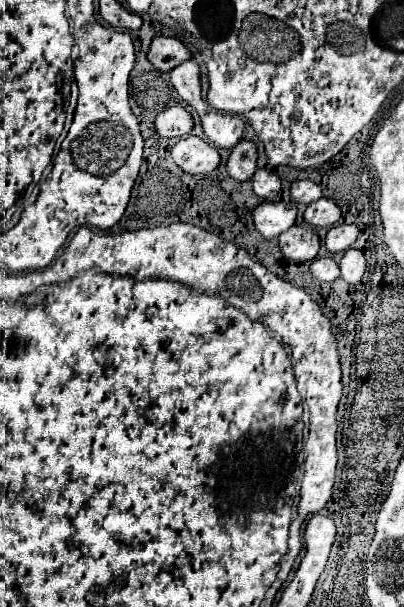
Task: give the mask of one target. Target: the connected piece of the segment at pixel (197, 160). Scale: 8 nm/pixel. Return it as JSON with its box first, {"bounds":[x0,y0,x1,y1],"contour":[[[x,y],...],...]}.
{"bounds":[171,136,221,174],"contour":[[[185,136],[171,148],[173,162],[189,174],[209,174],[221,162],[219,150],[199,136]]]}

